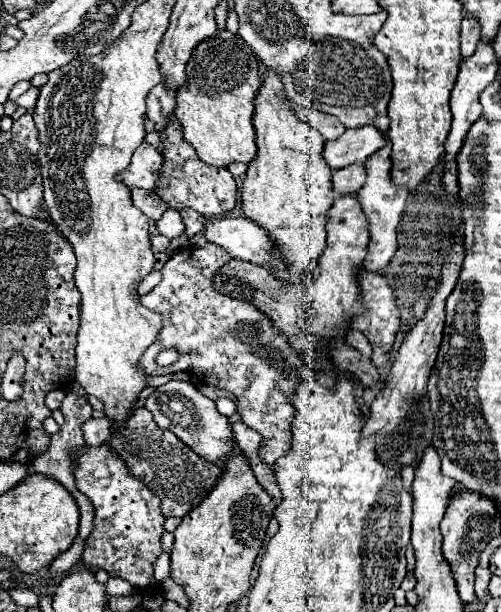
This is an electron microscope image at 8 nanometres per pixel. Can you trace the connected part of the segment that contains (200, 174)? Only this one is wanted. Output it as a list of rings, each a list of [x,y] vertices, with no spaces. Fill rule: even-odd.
[[[168,119],[164,131],[158,135],[162,141],[162,155],[166,161],[162,165],[160,185],[156,193],[170,205],[170,209],[180,211],[184,207],[190,207],[206,217],[220,217],[222,213],[230,211],[236,205],[238,187],[232,173],[226,167],[212,167],[200,161],[196,151],[182,139],[178,119]]]

